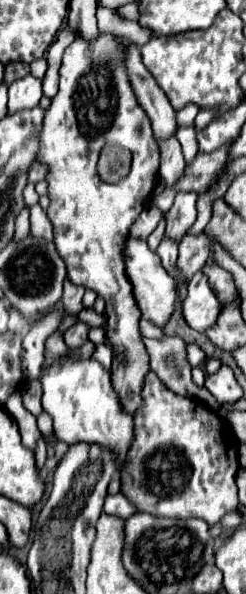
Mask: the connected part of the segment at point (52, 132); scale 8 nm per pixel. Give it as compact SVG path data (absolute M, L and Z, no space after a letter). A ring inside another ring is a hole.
M100 33L94 43L86 43L86 39L74 39L72 45L66 47L62 55L60 67L60 91L52 99L50 107L46 109L42 131L40 131L40 149L38 149L38 163L48 167L46 183L48 183L48 219L54 227L54 243L58 253L66 261L68 279L74 285L82 285L84 289L96 291L106 301L106 327L110 327L110 335L114 335L114 347L126 355L126 367L112 367L112 385L118 393L122 403L122 411L130 411L136 415L138 407L142 407L142 383L150 373L150 355L144 347L144 337L140 333L140 317L142 311L134 299L132 285L126 279L126 259L122 259L122 247L130 237L130 227L134 219L146 209L152 199L152 191L158 181L158 167L160 167L160 147L152 135L150 119L146 119L146 111L138 107L138 99L134 99L134 89L130 87L130 79L126 79L126 67L122 67L122 45L114 43L120 35L114 33ZM108 143L124 145L132 151L132 167L130 173L116 185L104 183L96 173L96 163L100 149Z

